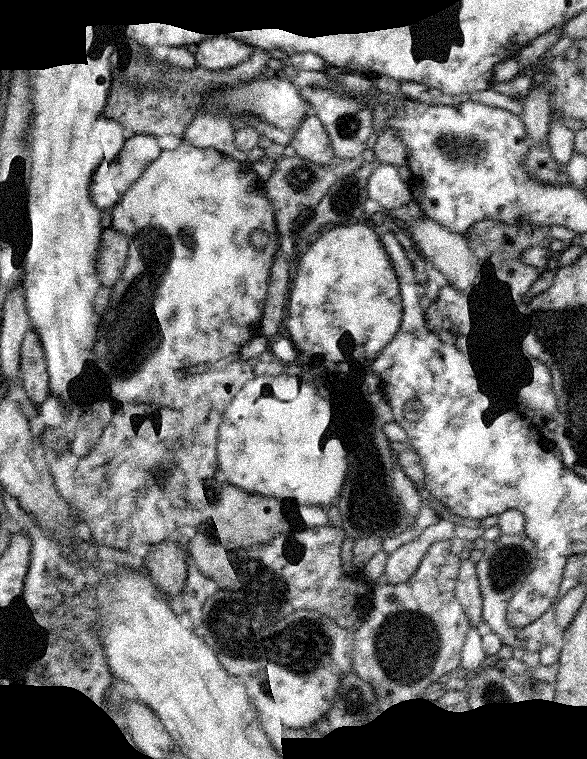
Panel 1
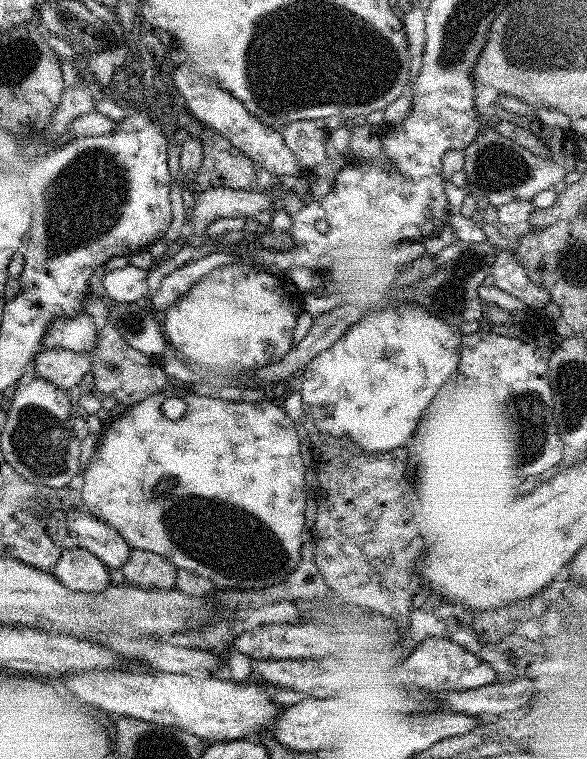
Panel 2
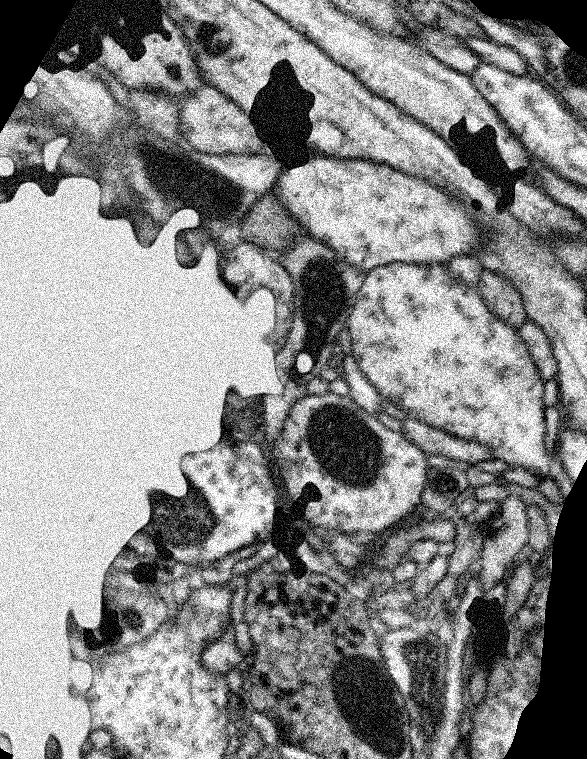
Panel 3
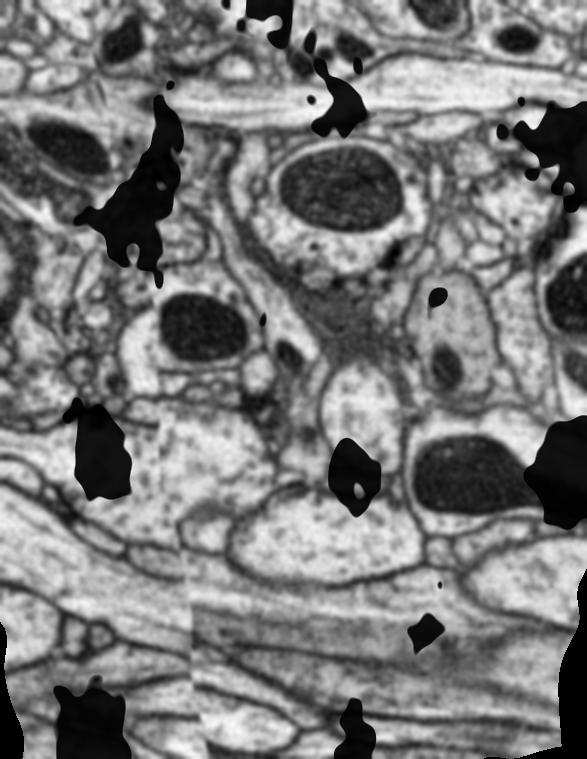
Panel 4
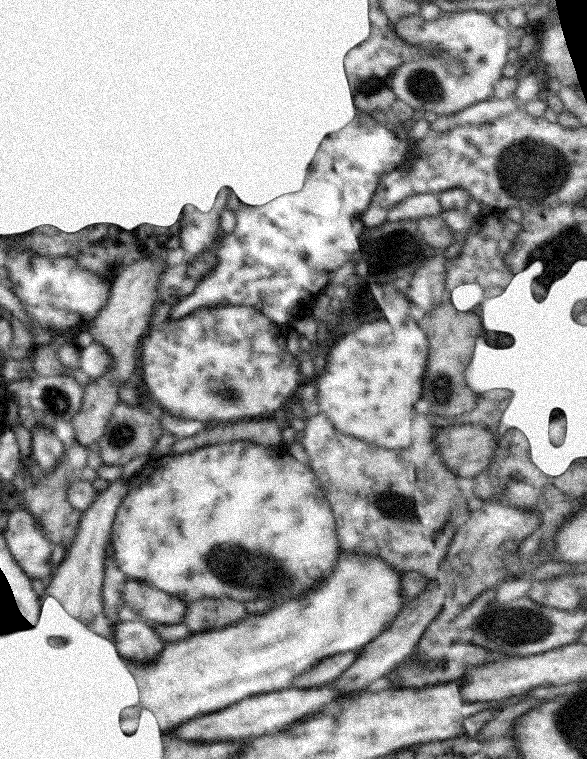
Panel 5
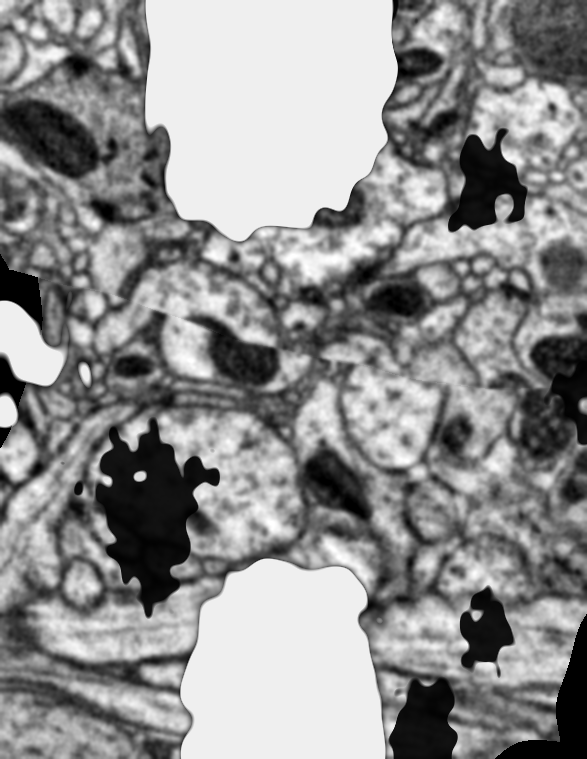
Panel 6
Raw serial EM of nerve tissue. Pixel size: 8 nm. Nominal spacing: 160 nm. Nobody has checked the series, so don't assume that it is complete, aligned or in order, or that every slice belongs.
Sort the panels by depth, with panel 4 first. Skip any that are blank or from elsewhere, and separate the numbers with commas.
4, 3, 6, 5, 1, 2

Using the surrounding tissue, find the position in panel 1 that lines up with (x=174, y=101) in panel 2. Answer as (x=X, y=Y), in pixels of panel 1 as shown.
(x=566, y=238)

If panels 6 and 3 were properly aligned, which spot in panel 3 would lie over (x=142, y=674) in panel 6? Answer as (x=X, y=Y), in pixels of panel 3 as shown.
(x=586, y=212)

